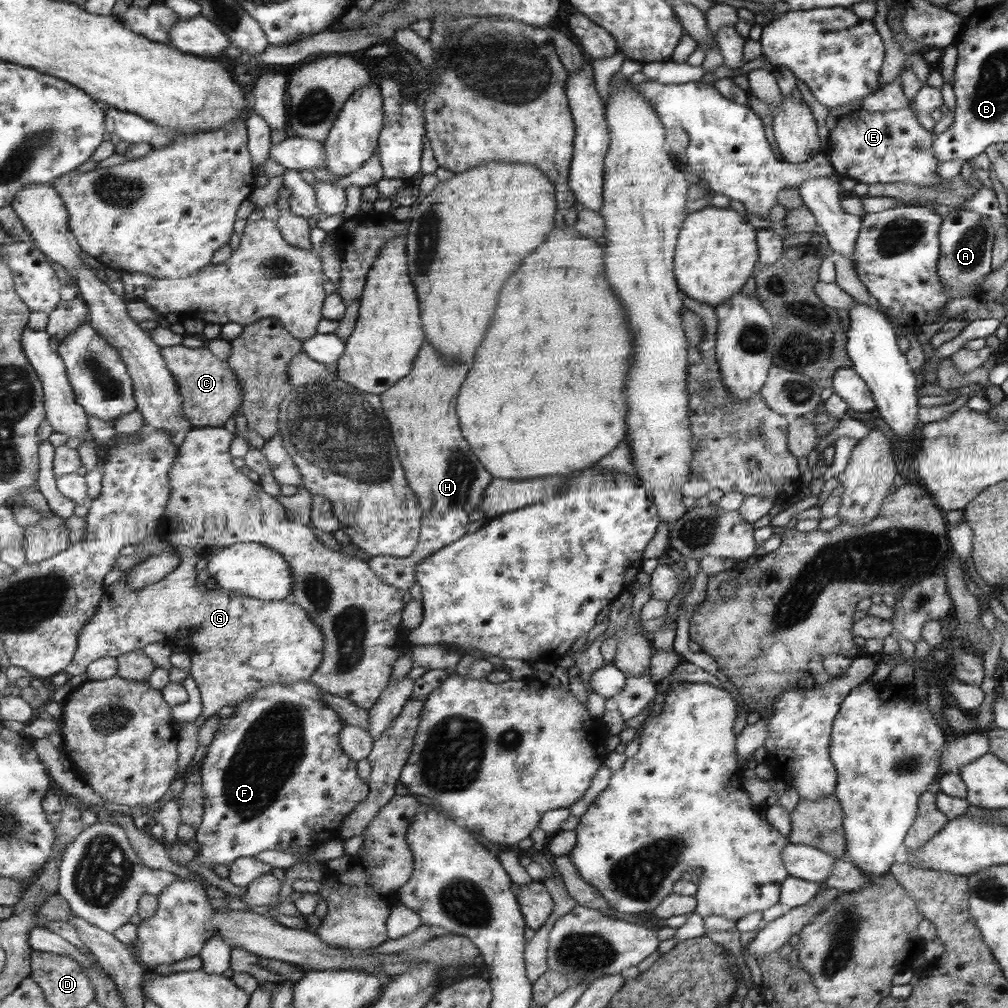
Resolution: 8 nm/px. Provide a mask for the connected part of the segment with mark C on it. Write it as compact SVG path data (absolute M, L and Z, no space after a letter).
M173 346L163 348L163 357L168 369L174 374L182 396L183 415L189 419L193 428L221 428L242 406L244 390L233 368L217 358L209 348L185 348Z

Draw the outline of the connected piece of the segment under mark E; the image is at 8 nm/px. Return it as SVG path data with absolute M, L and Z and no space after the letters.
M908 107L885 112L859 109L836 118L835 127L828 132L825 154L840 179L852 178L868 185L905 182L933 186L940 180L936 175L938 160L932 155L935 137L918 123Z

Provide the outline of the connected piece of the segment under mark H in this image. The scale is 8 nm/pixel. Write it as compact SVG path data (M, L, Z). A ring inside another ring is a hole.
M426 339L423 352L415 356L410 374L380 394L383 416L390 426L398 459L420 510L476 508L493 477L475 460L457 426L455 398L467 368L445 368L439 354L425 342Z

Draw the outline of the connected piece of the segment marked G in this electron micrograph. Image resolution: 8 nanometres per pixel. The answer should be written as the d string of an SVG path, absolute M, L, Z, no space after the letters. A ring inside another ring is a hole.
M177 546L177 555L181 558L177 570L167 576L165 580L152 584L143 590L131 590L128 587L128 574L133 570L122 572L119 580L106 587L106 596L100 604L98 614L82 631L79 637L79 648L73 662L66 668L66 674L74 677L88 671L88 666L96 660L105 657L117 657L128 652L143 649L149 644L163 642L172 649L178 640L191 638L190 644L185 646L190 658L191 677L194 680L202 700L203 717L208 719L225 706L237 707L244 700L250 698L272 684L293 684L302 680L310 680L314 672L324 660L325 639L318 624L295 604L292 597L283 600L259 600L252 596L230 594L218 587L213 591L205 589L205 585L197 583L197 561L200 554L188 546ZM269 652L272 656L270 665L265 668L251 666L251 658L257 654Z

